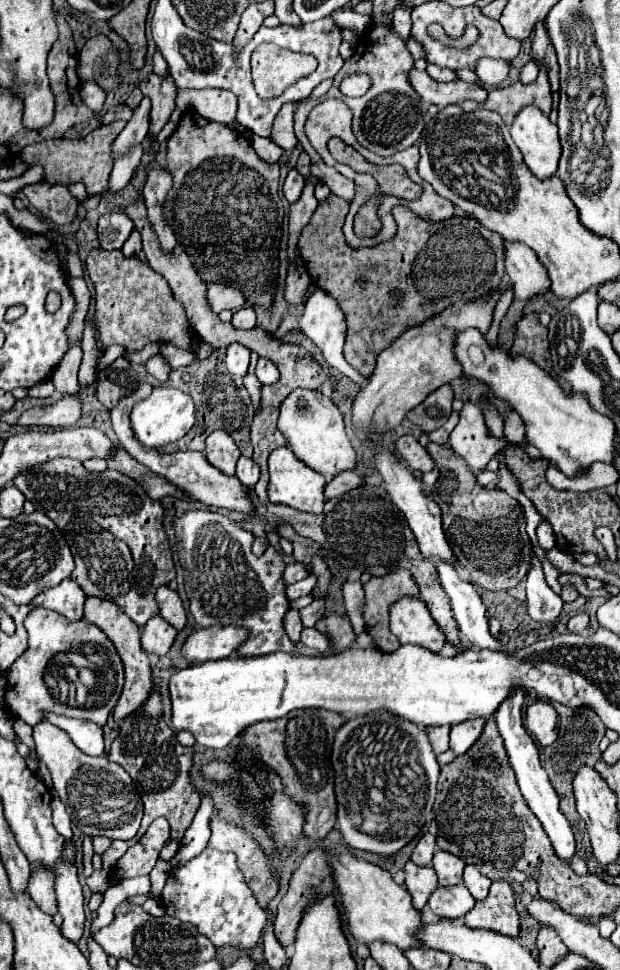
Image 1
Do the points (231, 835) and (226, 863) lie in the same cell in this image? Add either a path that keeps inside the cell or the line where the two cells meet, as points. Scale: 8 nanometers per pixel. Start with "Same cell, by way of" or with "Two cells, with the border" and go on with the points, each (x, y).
Two cells, with the border (208, 846), (221, 852), (236, 854), (238, 867), (244, 874), (246, 883), (254, 892), (258, 903), (266, 909)

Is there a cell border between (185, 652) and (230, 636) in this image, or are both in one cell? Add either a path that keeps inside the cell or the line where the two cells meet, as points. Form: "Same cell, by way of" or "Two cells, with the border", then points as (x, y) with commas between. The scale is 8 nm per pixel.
Same cell, by way of (204, 639)

